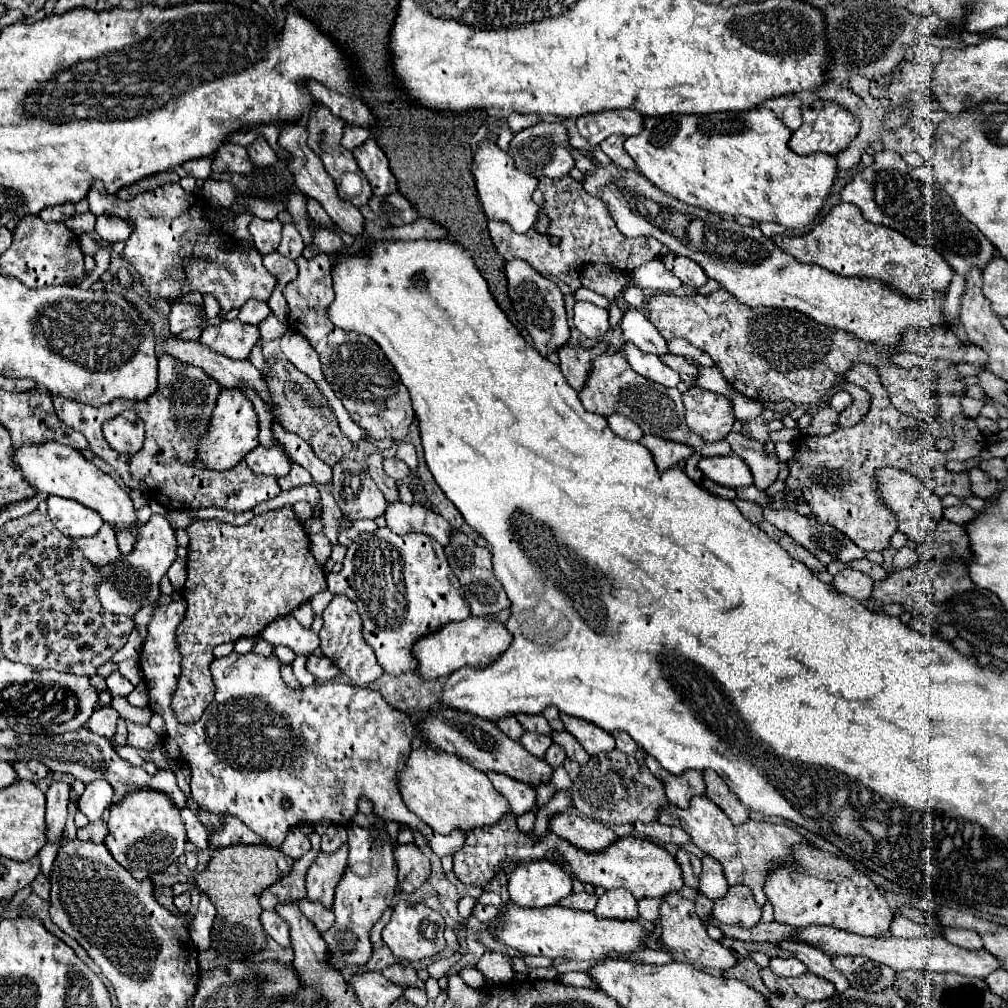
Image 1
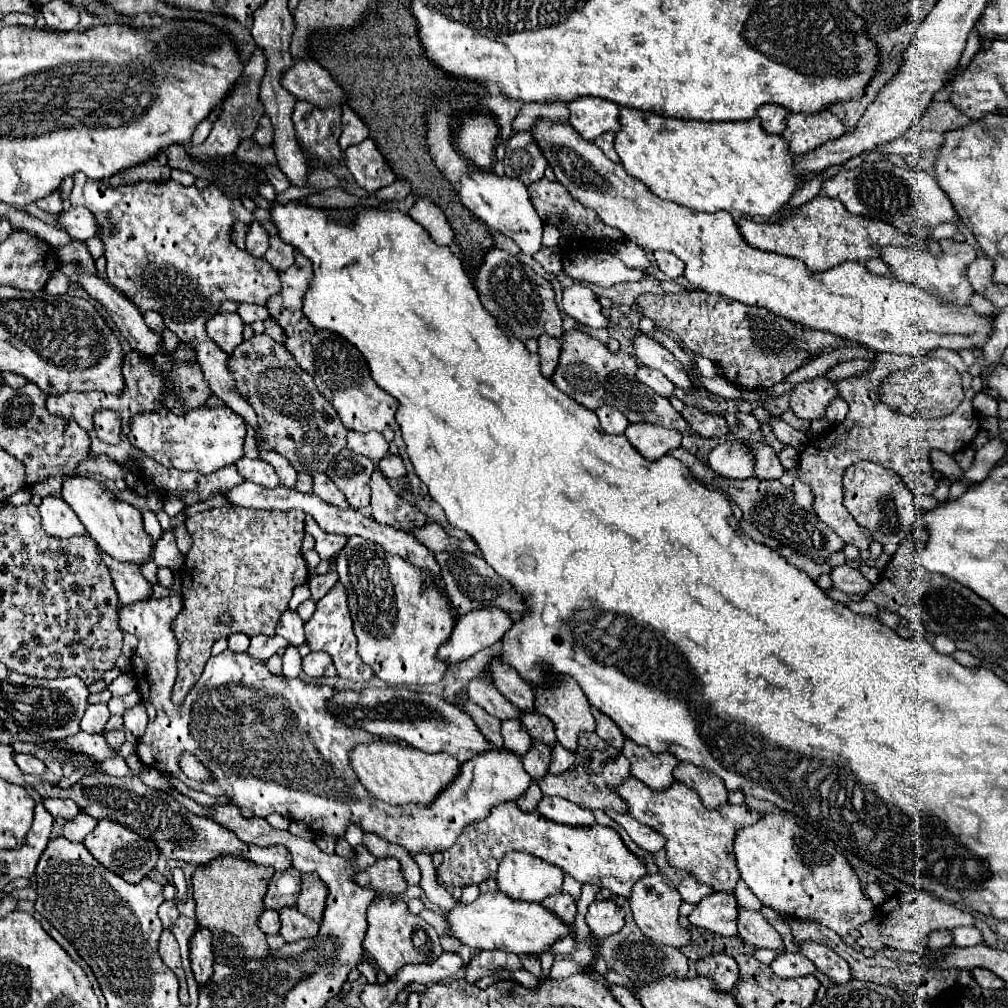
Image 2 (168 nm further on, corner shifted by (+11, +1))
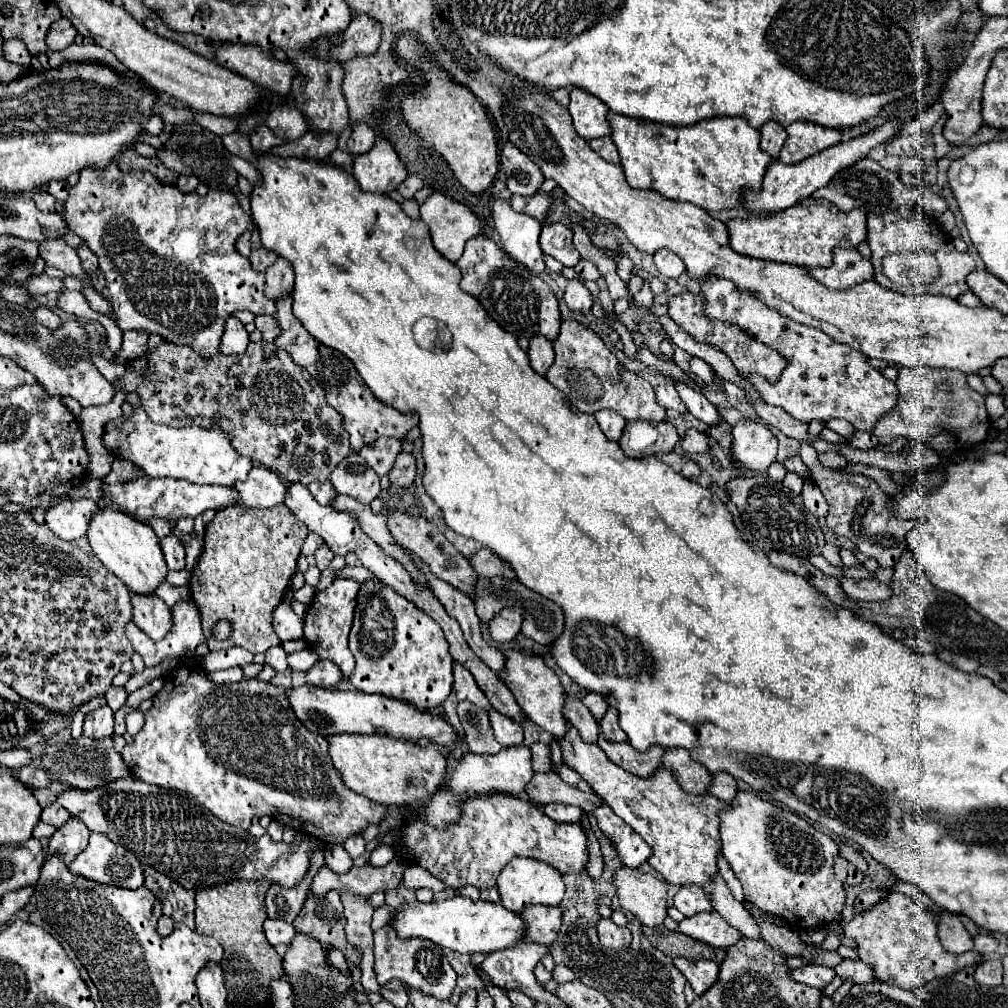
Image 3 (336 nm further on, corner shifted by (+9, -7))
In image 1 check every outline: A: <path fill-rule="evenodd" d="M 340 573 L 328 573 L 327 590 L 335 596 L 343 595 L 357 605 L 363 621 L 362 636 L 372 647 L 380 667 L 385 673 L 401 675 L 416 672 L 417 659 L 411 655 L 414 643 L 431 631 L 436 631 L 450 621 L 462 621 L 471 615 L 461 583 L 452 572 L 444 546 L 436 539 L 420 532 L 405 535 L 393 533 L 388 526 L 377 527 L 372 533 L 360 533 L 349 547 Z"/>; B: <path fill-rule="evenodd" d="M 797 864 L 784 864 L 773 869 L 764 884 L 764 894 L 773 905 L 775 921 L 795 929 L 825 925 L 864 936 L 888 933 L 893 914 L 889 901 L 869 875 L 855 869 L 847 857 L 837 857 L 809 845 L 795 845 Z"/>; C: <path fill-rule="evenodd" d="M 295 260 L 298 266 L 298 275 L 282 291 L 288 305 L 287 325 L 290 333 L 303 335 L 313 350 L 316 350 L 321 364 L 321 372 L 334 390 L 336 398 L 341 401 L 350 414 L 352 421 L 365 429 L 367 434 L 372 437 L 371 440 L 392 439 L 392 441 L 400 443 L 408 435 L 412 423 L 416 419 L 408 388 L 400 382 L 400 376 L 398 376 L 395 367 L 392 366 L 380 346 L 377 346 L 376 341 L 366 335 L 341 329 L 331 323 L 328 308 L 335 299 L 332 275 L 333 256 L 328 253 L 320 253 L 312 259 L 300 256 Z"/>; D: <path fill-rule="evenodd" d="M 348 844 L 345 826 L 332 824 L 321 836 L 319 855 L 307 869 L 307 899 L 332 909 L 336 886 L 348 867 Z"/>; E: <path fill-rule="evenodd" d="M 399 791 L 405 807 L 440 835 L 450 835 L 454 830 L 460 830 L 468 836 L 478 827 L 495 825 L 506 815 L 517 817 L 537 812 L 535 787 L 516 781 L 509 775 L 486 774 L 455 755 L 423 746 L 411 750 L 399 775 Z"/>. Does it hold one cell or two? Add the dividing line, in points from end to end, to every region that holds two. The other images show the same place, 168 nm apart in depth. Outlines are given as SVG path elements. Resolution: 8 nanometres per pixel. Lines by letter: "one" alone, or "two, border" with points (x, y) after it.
A: one
B: one
C: one
D: two, border (346, 844), (343, 844), (334, 852), (319, 854)
E: two, border (487, 774), (491, 784), (504, 797), (514, 814)

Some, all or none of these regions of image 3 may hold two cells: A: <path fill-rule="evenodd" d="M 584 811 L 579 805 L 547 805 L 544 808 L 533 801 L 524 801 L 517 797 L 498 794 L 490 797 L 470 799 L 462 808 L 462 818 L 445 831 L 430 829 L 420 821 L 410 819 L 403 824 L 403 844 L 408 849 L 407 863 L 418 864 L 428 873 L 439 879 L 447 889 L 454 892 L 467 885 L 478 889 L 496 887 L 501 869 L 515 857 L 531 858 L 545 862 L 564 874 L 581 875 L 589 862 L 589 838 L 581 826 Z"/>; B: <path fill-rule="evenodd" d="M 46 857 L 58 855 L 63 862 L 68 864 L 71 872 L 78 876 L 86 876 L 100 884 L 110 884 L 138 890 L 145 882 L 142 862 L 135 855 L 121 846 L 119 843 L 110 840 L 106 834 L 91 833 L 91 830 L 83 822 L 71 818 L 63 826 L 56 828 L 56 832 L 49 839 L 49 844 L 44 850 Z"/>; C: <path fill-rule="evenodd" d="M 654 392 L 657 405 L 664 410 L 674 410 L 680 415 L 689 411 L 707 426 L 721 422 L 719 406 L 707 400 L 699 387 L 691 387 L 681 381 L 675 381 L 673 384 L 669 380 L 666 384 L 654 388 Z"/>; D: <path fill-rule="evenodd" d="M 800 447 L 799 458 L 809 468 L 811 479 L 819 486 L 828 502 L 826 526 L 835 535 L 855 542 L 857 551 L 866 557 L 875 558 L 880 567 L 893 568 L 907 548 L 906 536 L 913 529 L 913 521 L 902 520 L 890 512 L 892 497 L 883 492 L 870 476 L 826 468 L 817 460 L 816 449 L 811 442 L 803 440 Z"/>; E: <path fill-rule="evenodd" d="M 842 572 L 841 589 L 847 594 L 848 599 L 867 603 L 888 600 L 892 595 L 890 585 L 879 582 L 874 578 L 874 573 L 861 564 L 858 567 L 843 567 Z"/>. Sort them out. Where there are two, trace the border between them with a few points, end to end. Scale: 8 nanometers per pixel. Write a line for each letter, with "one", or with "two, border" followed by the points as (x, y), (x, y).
A: two, border (543, 808), (546, 814), (556, 821), (579, 824)
B: two, border (91, 833), (85, 847), (68, 865)
C: two, border (674, 384), (673, 386), (678, 394), (678, 398), (688, 410)
D: one
E: two, border (843, 577), (848, 576), (856, 579), (873, 577)

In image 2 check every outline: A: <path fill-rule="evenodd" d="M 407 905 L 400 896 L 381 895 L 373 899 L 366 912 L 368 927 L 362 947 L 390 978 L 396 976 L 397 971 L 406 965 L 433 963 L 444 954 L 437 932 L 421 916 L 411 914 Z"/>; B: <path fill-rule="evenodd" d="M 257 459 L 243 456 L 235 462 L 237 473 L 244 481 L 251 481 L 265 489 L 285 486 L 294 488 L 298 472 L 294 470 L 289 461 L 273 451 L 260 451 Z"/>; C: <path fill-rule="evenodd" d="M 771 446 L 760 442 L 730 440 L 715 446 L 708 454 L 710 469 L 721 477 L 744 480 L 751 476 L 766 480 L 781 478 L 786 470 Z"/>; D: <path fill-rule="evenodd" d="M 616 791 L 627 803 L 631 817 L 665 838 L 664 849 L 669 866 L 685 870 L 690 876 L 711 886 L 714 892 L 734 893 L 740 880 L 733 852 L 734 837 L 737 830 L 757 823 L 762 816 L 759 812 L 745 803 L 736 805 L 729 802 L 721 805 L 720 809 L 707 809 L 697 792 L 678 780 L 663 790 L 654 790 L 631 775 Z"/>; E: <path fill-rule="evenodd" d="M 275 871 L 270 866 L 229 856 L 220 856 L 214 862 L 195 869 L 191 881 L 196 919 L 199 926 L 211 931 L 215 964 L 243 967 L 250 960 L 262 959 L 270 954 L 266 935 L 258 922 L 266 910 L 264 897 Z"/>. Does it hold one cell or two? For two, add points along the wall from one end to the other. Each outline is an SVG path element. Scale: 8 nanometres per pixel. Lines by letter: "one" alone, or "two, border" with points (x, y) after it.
A: one
B: two, border (259, 459), (263, 459), (272, 467), (280, 485)
C: two, border (747, 442), (753, 451), (754, 475)
D: one
E: one

